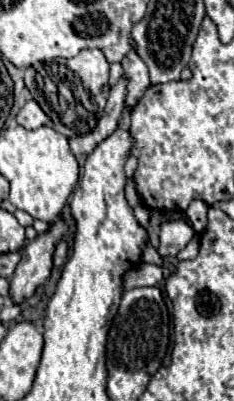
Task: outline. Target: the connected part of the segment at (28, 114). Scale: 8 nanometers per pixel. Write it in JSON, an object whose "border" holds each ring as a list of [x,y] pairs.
{"border":[[[29,100],[17,114],[17,122],[25,128],[25,130],[35,130],[39,126],[49,124],[47,114],[39,108],[39,104],[35,100]]]}

